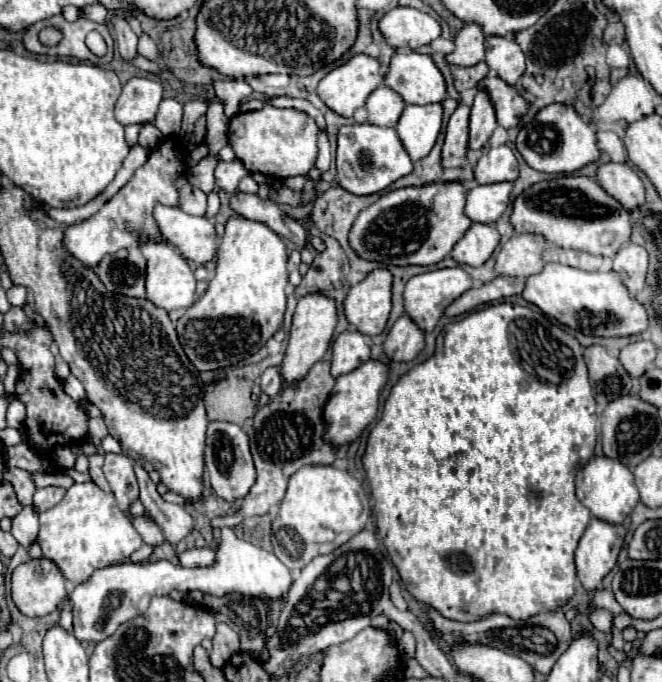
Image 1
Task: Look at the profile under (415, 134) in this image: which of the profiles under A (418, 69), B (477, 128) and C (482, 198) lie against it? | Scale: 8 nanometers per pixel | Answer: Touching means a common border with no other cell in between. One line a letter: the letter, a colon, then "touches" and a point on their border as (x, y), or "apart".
A: touches (423, 104)
B: apart
C: apart

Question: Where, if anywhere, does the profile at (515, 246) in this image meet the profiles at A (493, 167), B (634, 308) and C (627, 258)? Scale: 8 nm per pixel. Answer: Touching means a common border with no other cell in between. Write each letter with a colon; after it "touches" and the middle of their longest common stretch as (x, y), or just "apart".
A: apart
B: touches (537, 272)
C: apart

